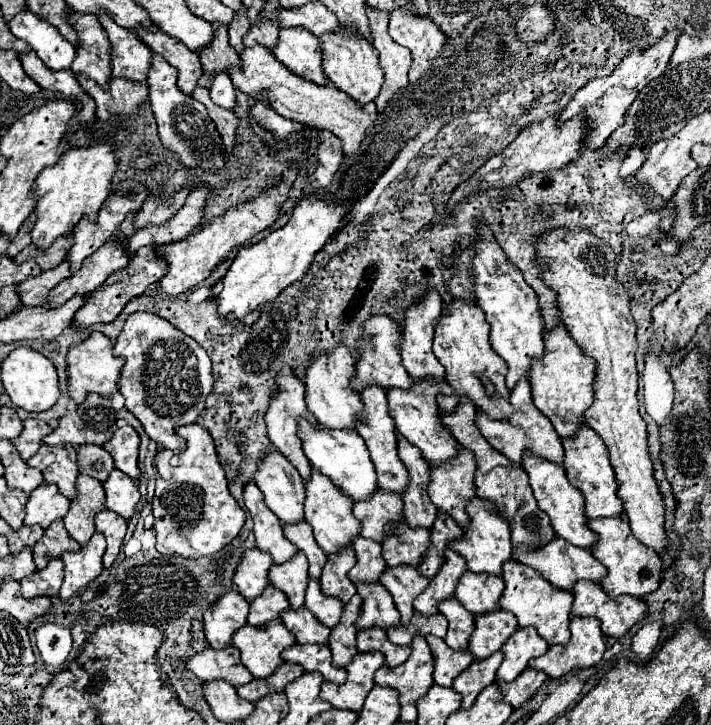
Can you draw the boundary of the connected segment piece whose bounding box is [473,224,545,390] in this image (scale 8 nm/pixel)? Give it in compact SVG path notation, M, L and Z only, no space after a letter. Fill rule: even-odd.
M485 224L479 228L479 244L475 242L477 256L473 258L473 282L475 282L475 294L477 304L485 312L485 318L491 326L491 346L493 350L507 360L509 372L507 372L507 388L513 390L515 382L519 378L529 376L531 364L539 358L543 358L545 346L543 346L543 318L537 294L533 288L523 280L521 272L507 260L501 246L495 242L493 234Z

